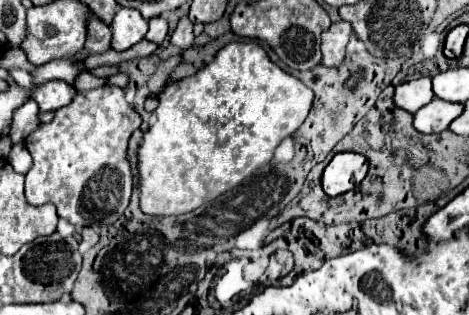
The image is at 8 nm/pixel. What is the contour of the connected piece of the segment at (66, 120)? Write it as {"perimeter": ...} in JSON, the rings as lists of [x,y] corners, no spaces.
{"perimeter":[[[104,85],[98,89],[76,93],[74,99],[54,113],[50,123],[38,125],[24,141],[30,151],[34,165],[26,173],[26,201],[30,205],[56,205],[56,211],[62,219],[70,221],[78,229],[90,225],[112,225],[128,207],[132,193],[132,175],[130,163],[126,157],[128,137],[140,127],[142,119],[134,107],[124,99],[124,89],[116,85]]]}

